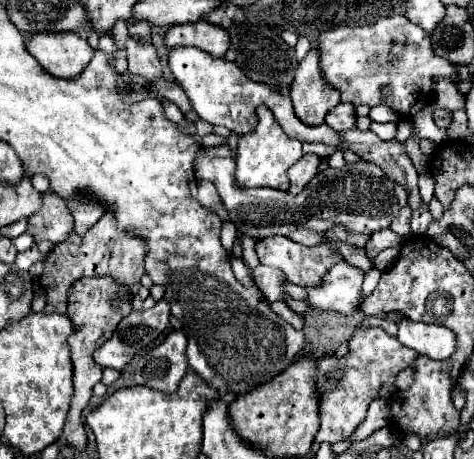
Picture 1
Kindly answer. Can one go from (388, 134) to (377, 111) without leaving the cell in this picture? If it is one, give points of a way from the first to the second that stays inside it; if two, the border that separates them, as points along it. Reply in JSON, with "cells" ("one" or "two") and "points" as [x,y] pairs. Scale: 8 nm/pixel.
{"cells":"two","points":[[373,121],[381,123],[393,122],[396,124]]}

